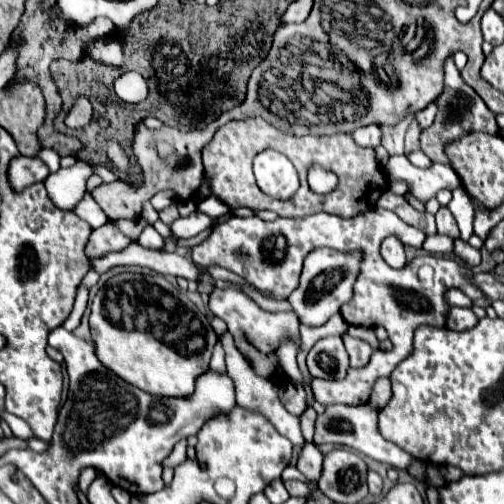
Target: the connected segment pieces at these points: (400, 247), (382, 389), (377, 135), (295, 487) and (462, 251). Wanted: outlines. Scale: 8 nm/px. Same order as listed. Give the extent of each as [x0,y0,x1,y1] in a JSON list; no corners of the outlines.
[[381,235,405,269],[369,377,391,409],[353,125,381,147],[285,481,317,497],[453,239,481,266]]

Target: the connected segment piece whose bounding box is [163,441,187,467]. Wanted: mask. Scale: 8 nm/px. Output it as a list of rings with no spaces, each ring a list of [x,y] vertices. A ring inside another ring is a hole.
[[[179,441],[175,445],[175,449],[171,451],[171,455],[163,461],[163,467],[177,467],[181,461],[185,461],[185,449],[187,449],[187,441]]]

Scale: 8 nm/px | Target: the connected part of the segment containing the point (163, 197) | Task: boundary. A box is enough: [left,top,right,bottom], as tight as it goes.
[151,191,175,211]

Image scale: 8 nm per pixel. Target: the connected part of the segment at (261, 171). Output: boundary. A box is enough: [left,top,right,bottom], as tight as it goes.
[255,149,299,199]

